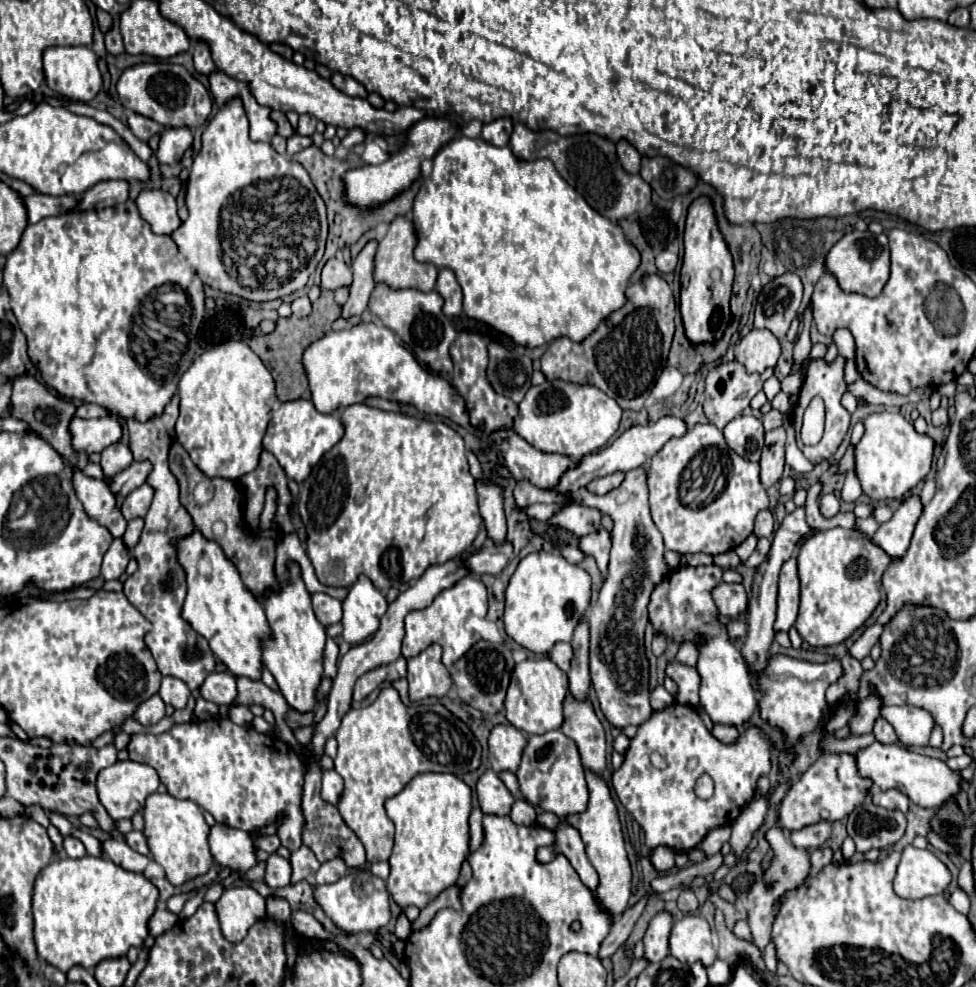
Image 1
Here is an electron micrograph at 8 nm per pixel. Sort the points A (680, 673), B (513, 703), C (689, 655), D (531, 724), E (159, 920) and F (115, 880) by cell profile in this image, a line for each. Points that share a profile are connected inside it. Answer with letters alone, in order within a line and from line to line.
A
B D
C
E
F

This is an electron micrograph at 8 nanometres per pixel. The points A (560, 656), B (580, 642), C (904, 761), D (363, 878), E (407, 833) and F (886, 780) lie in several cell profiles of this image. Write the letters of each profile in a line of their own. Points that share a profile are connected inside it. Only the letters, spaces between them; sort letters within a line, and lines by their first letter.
A
B
C F
D
E

